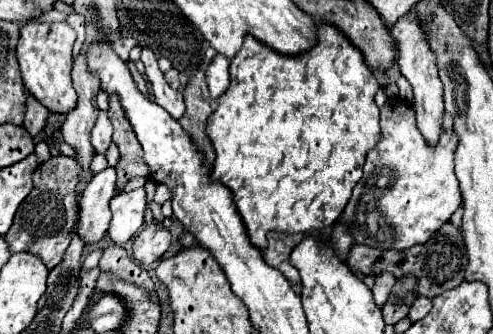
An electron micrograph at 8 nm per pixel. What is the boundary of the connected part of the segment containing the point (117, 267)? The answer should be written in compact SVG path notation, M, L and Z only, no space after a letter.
M109 246L103 250L103 256L99 260L99 270L103 272L113 272L117 274L119 278L125 278L125 280L131 280L143 288L147 288L151 292L151 296L157 300L157 294L155 294L155 288L153 288L153 280L149 276L149 272L141 266L141 264L135 264L127 252L119 246Z

